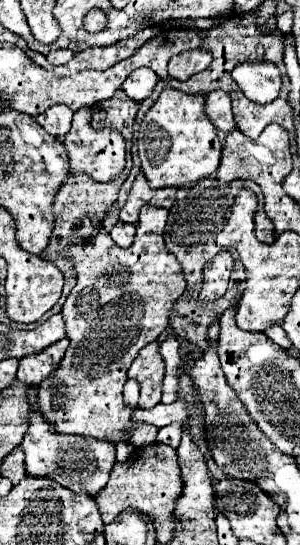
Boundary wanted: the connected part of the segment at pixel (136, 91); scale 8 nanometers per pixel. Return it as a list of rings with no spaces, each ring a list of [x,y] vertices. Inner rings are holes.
[[[137,68],[135,72],[131,72],[129,76],[127,76],[127,80],[123,82],[123,92],[131,98],[131,100],[135,100],[135,102],[141,102],[141,100],[145,100],[149,94],[151,94],[151,90],[155,88],[155,84],[157,84],[157,76],[155,76],[155,72],[151,72],[149,68]]]

